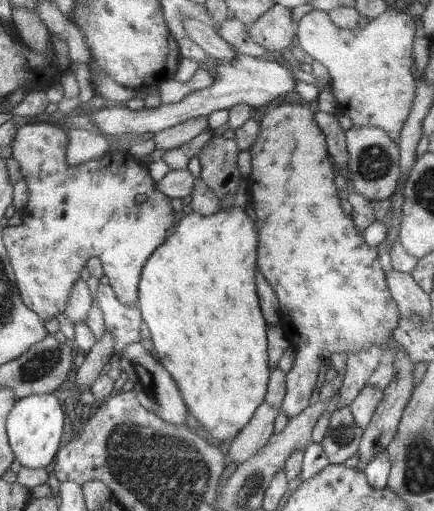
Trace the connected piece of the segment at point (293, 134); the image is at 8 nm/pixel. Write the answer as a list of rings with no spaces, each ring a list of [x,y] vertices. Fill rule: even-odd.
[[[289,99],[281,105],[264,110],[259,125],[259,135],[250,151],[253,168],[248,177],[265,187],[267,193],[261,195],[261,201],[285,205],[253,205],[253,209],[257,211],[257,222],[254,223],[258,235],[257,269],[276,293],[282,311],[284,334],[296,353],[291,370],[286,374],[286,394],[280,407],[289,419],[301,414],[309,406],[309,399],[319,377],[319,353],[323,349],[344,355],[347,351],[378,345],[387,352],[388,339],[392,337],[392,330],[398,326],[401,317],[388,290],[377,248],[365,242],[353,219],[343,212],[333,182],[335,167],[327,153],[325,137],[314,120],[314,113],[300,100]]]

